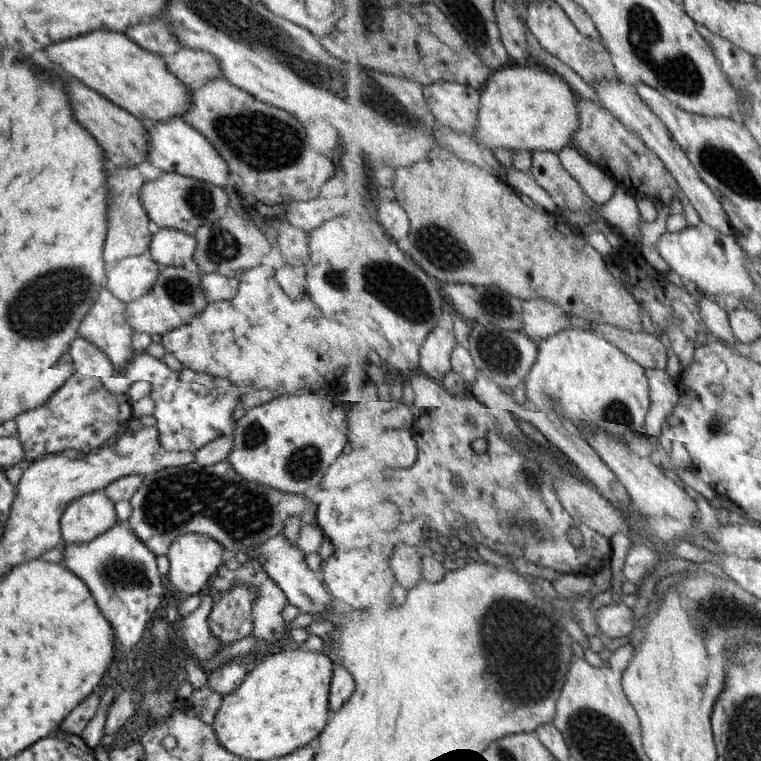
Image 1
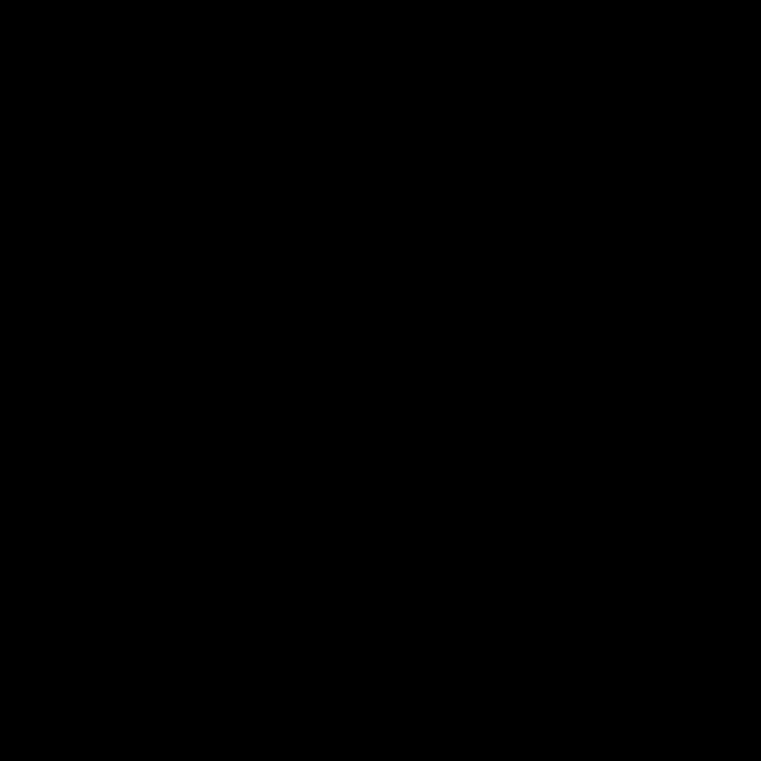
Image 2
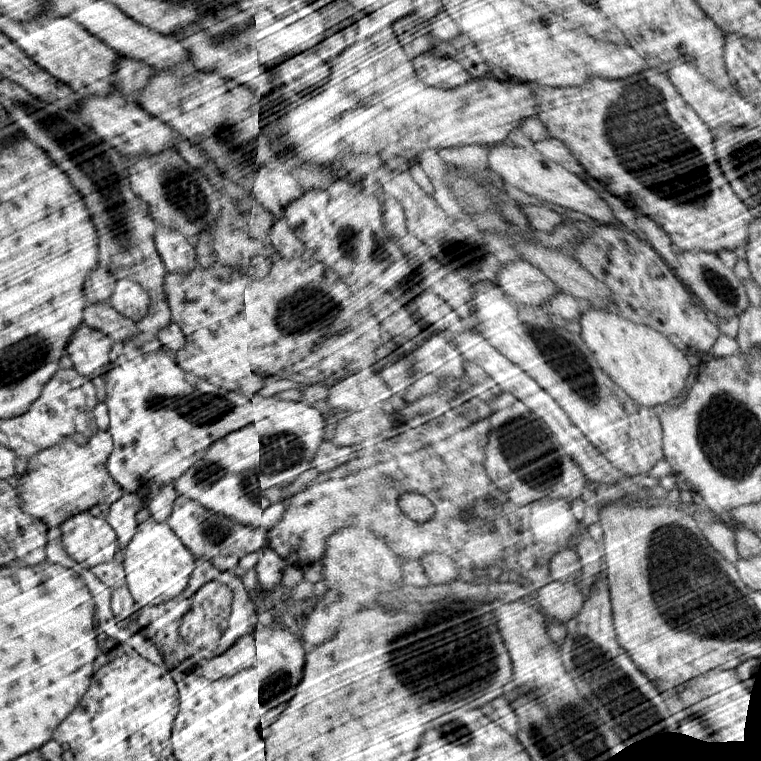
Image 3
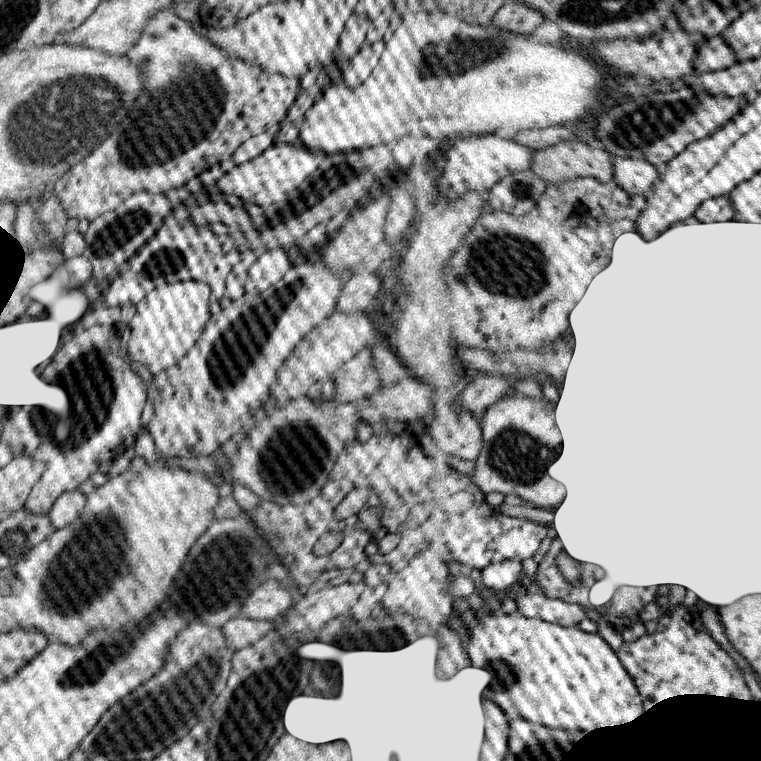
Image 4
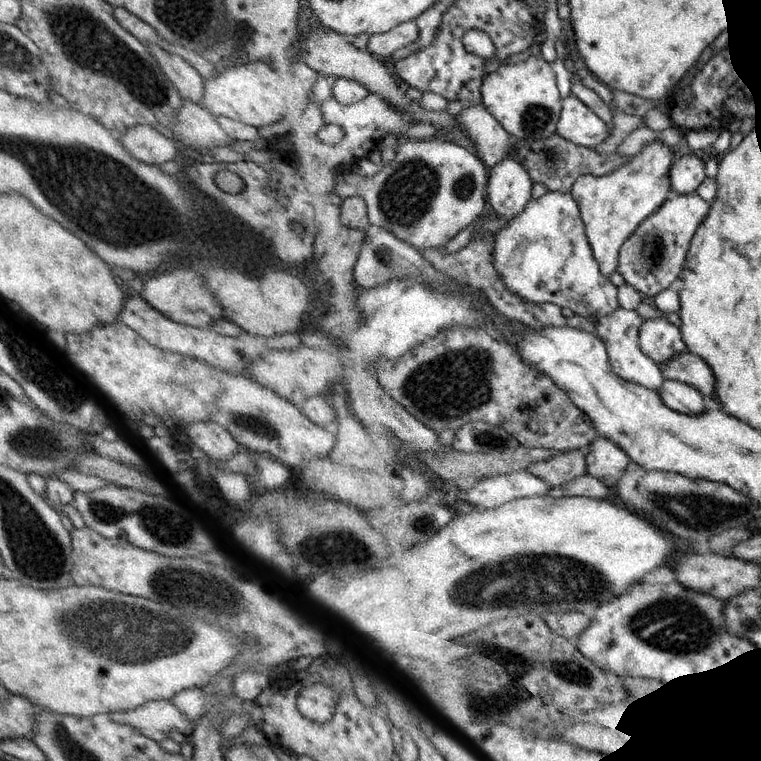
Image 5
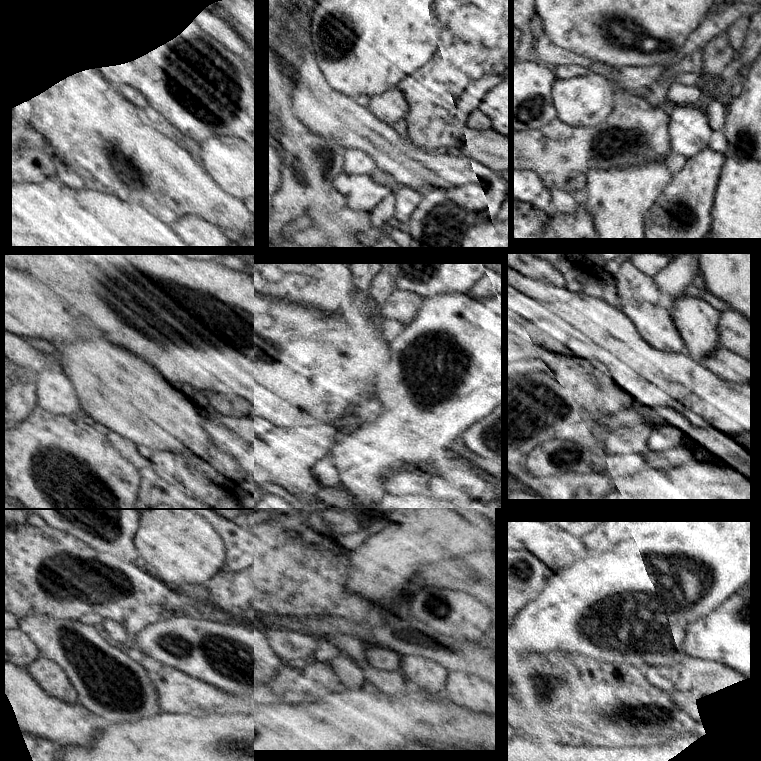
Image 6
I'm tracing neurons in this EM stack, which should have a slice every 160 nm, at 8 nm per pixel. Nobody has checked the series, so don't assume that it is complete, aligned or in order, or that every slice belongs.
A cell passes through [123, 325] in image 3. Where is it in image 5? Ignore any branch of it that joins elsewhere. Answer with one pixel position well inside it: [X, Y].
[685, 365]

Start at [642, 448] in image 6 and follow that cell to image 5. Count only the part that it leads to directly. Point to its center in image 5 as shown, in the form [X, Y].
[569, 464]

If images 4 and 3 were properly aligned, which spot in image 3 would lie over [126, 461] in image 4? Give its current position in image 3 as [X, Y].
[664, 485]

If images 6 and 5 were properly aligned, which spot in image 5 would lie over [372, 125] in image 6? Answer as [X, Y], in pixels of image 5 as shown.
[362, 57]

